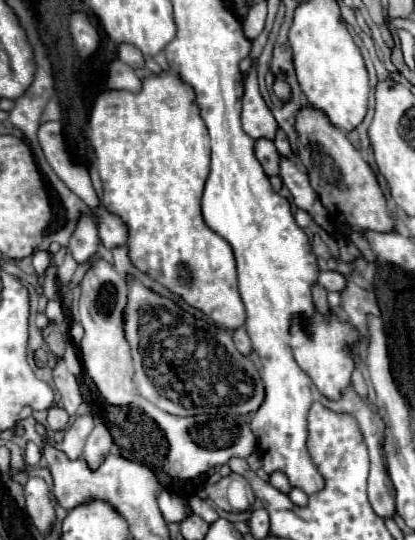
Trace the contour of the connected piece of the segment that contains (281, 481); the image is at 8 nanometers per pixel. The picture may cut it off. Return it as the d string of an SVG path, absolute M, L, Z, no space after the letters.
M274 471L274 473L270 475L270 485L276 487L278 491L282 491L282 493L288 493L288 491L292 489L290 483L288 483L288 477L286 477L284 473L280 473L280 471Z

